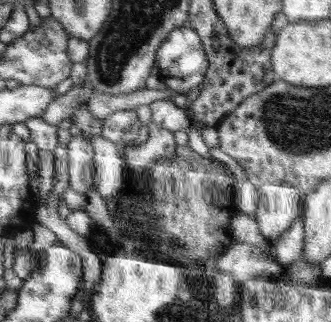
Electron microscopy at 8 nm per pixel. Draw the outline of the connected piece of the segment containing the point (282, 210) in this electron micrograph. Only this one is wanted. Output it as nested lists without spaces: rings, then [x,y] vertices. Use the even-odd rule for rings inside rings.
[[[261,184],[256,187],[258,201],[255,209],[260,232],[275,243],[286,229],[302,215],[299,210],[301,192],[289,184]]]

